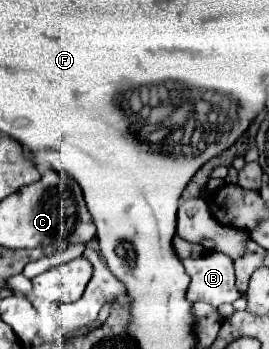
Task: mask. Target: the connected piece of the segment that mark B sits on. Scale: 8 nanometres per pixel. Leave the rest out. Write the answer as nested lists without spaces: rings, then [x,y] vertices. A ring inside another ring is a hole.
[[[208,251],[198,259],[184,261],[186,273],[192,277],[188,287],[188,301],[206,301],[214,307],[234,303],[238,289],[234,285],[234,265],[224,253]]]

